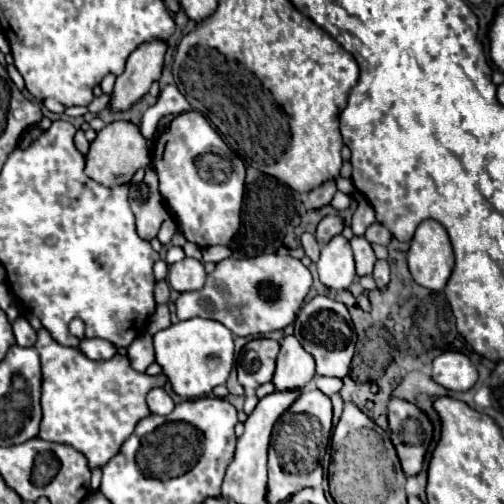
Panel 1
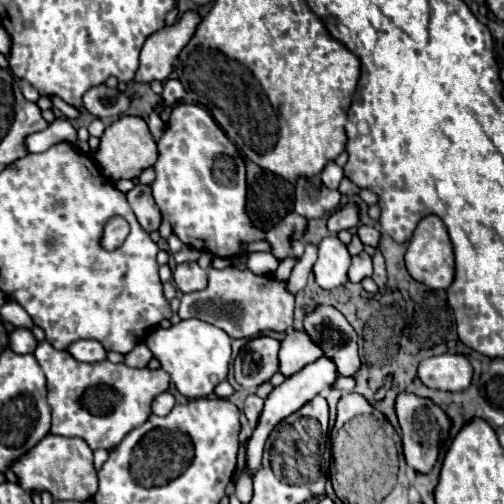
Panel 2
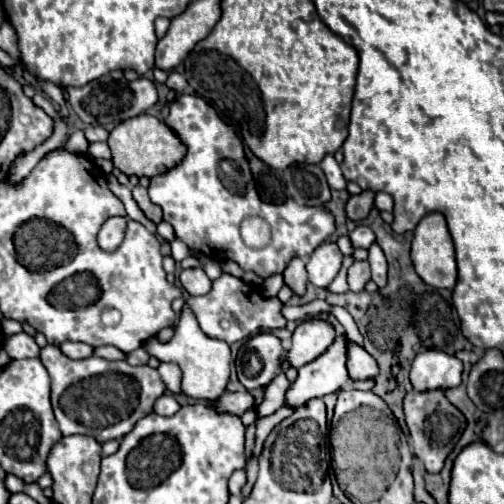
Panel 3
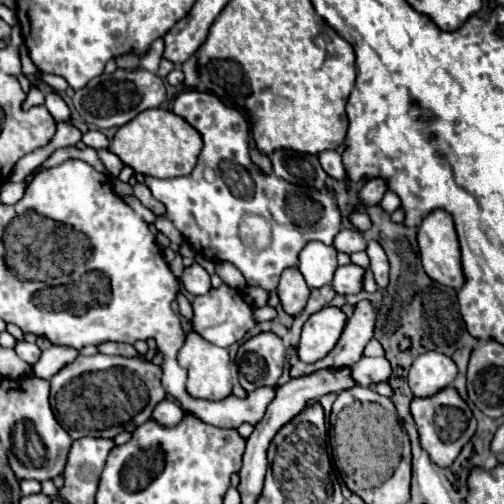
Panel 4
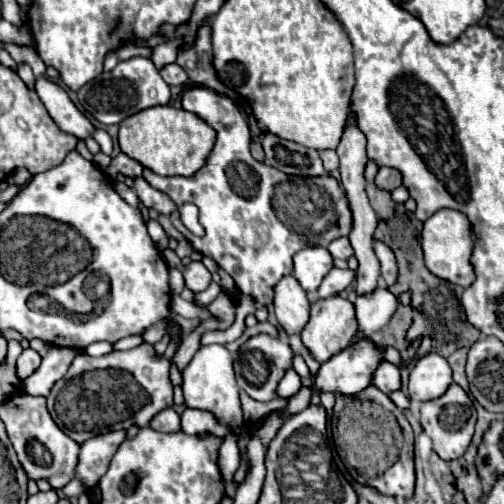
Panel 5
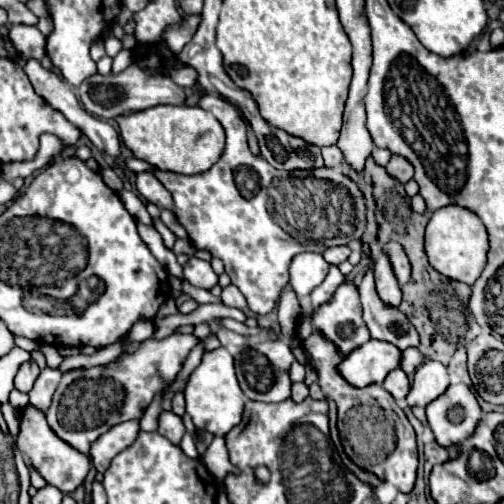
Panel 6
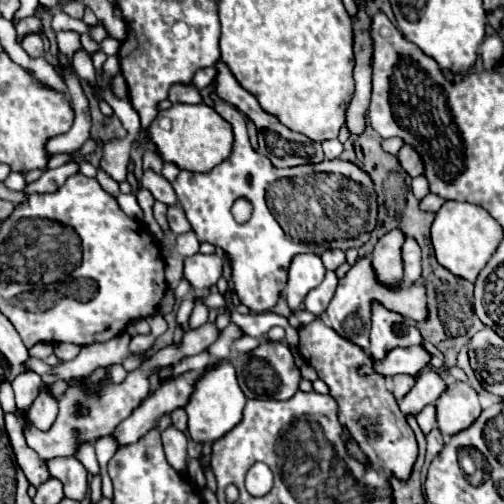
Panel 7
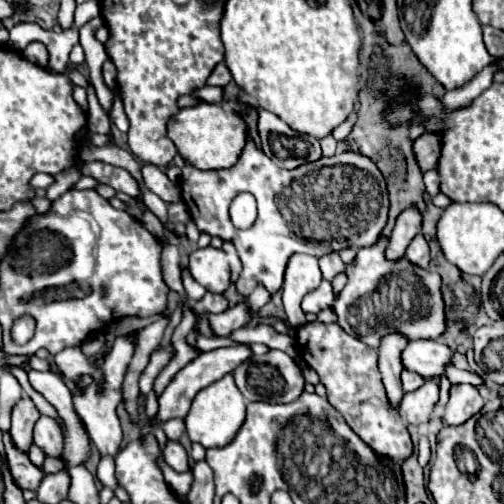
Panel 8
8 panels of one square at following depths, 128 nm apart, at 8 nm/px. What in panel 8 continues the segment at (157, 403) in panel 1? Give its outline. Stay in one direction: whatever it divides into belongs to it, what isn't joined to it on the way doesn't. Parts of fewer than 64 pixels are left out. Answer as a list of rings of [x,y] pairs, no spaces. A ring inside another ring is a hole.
[[[168,440],[168,444],[166,444],[166,448],[164,448],[162,454],[164,454],[166,464],[168,464],[170,468],[174,468],[176,472],[186,472],[186,470],[190,470],[190,466],[188,466],[188,454],[186,454],[186,450],[184,450],[178,442]]]

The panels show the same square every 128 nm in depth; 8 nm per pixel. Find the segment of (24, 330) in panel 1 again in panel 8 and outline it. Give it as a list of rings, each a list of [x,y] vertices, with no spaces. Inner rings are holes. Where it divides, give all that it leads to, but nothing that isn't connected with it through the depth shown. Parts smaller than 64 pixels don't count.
[[[22,396],[16,402],[16,406],[12,408],[10,438],[12,438],[12,444],[26,454],[32,446],[32,430],[34,430],[34,424],[38,418],[40,418],[40,414],[28,396]]]

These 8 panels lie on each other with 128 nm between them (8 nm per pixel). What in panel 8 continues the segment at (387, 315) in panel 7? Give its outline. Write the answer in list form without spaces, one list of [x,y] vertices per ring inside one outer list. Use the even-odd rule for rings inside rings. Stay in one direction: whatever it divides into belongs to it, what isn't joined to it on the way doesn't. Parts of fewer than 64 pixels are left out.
[[[388,334],[380,344],[380,374],[386,388],[386,396],[396,410],[404,396],[404,390],[400,384],[400,372],[404,370],[402,350],[406,348],[406,344],[408,340],[404,340],[404,336],[400,334]]]

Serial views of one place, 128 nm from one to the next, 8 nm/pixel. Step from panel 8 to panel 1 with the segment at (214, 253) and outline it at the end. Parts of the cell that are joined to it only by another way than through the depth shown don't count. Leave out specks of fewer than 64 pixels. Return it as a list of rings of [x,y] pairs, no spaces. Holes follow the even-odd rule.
[[[184,258],[170,266],[168,272],[168,284],[178,292],[190,292],[200,290],[204,286],[202,276],[206,278],[206,270],[202,270],[202,262],[194,258]]]

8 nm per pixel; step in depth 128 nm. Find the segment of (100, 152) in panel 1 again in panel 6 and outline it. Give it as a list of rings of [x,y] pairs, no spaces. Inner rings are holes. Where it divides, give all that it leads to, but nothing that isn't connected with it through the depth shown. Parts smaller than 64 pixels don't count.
[[[156,106],[142,112],[118,116],[124,144],[136,158],[146,160],[158,170],[178,174],[200,174],[218,162],[224,152],[226,136],[222,124],[200,106]]]

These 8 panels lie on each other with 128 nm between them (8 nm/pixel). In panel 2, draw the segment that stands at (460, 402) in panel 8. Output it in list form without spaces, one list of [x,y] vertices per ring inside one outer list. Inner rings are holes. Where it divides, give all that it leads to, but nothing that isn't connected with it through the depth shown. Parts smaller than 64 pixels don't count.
[[[402,392],[396,398],[396,414],[398,414],[400,426],[402,426],[402,448],[404,448],[404,458],[406,458],[408,466],[414,468],[416,472],[428,474],[438,460],[440,446],[442,446],[442,432],[450,432],[452,420],[434,400],[416,396],[416,394],[408,394],[408,392]]]

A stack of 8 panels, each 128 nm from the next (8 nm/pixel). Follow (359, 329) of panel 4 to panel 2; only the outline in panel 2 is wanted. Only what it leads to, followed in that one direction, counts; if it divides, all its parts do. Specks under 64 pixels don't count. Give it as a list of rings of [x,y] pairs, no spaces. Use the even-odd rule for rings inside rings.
[[[322,356],[322,358],[318,358],[316,362],[312,362],[312,364],[304,366],[300,372],[296,372],[296,374],[288,376],[288,378],[284,380],[284,384],[280,384],[280,386],[276,386],[276,388],[272,390],[272,394],[270,394],[270,396],[266,398],[266,402],[264,402],[264,410],[262,410],[260,422],[258,422],[256,430],[252,432],[250,442],[248,442],[246,466],[248,466],[250,474],[254,474],[254,472],[258,470],[258,466],[260,466],[260,460],[262,460],[262,448],[264,448],[264,442],[266,442],[266,438],[268,438],[270,432],[272,432],[272,428],[274,428],[282,418],[290,416],[290,414],[292,414],[292,412],[296,412],[296,410],[300,410],[306,402],[310,402],[310,400],[312,400],[314,396],[318,396],[322,390],[332,388],[338,376],[340,376],[340,374],[338,374],[336,364],[334,364],[330,358]]]

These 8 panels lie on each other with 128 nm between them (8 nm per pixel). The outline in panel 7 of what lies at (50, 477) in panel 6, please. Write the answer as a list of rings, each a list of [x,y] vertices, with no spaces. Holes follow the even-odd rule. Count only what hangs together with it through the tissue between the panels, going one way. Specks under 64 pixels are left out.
[[[56,458],[48,460],[50,476],[58,478],[64,484],[66,498],[84,500],[88,496],[88,472],[76,458]]]

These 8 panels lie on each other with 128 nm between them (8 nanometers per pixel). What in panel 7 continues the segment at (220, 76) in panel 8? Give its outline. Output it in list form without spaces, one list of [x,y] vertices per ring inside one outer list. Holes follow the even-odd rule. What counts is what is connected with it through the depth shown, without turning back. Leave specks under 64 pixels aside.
[[[210,66],[210,68],[202,68],[200,72],[196,72],[192,84],[194,84],[196,88],[206,88],[206,86],[210,86],[210,84],[216,80],[216,74],[218,74],[218,70],[216,70],[214,66]]]

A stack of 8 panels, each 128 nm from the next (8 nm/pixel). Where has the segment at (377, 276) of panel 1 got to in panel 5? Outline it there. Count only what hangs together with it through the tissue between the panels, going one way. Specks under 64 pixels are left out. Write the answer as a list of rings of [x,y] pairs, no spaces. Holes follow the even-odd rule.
[[[376,240],[374,242],[374,248],[376,248],[376,256],[380,260],[380,266],[382,266],[382,282],[386,286],[392,286],[396,280],[398,280],[398,264],[396,264],[396,256],[392,252],[392,248],[388,248],[384,242]]]

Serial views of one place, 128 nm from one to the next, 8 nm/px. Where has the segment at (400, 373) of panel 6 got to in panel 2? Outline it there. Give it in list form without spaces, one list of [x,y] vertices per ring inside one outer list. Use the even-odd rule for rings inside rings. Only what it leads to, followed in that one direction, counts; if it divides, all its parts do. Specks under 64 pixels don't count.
[[[316,306],[306,312],[304,332],[336,362],[340,376],[354,376],[362,368],[356,332],[334,306]]]

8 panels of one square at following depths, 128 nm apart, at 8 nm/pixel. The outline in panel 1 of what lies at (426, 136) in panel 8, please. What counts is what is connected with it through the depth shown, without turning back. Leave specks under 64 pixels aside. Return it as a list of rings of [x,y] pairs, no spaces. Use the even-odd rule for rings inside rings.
[[[326,216],[320,220],[318,230],[316,230],[316,238],[318,242],[328,242],[330,238],[334,238],[336,234],[340,234],[344,228],[344,220],[340,216]]]

